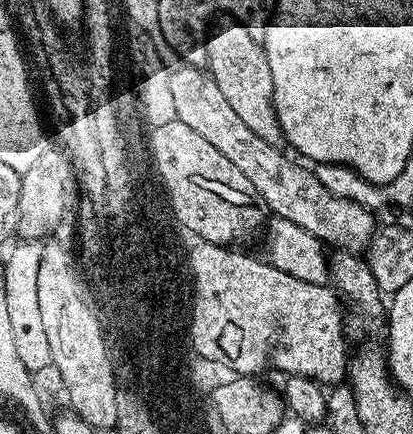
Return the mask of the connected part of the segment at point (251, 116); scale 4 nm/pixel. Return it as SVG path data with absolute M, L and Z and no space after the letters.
M229 20L226 26L221 26L208 35L205 48L208 58L207 72L219 84L219 89L223 91L223 96L227 104L231 104L231 109L239 115L239 120L251 128L261 140L267 140L267 144L280 147L285 142L285 133L279 124L279 116L273 107L273 77L271 76L271 64L267 64L262 43L253 39L253 34L248 29L248 25L236 20Z

